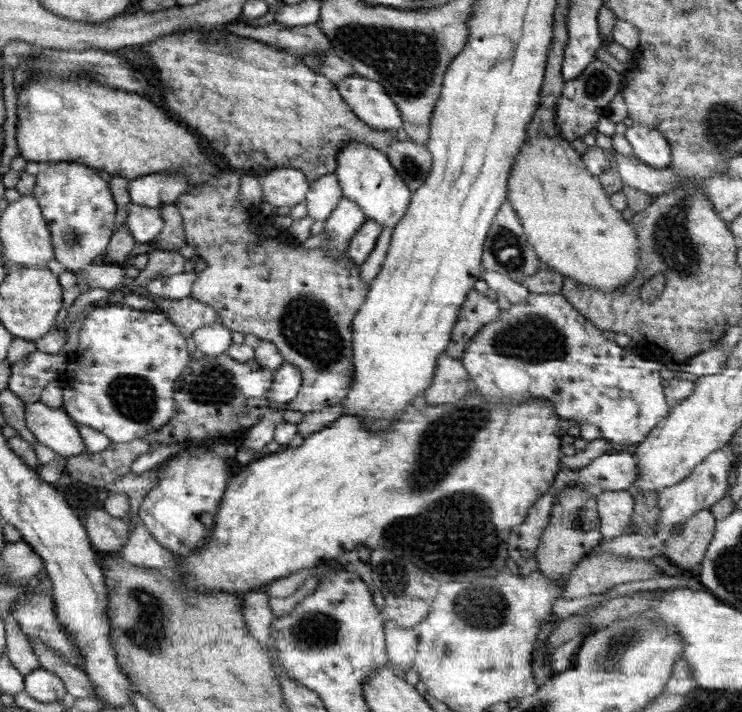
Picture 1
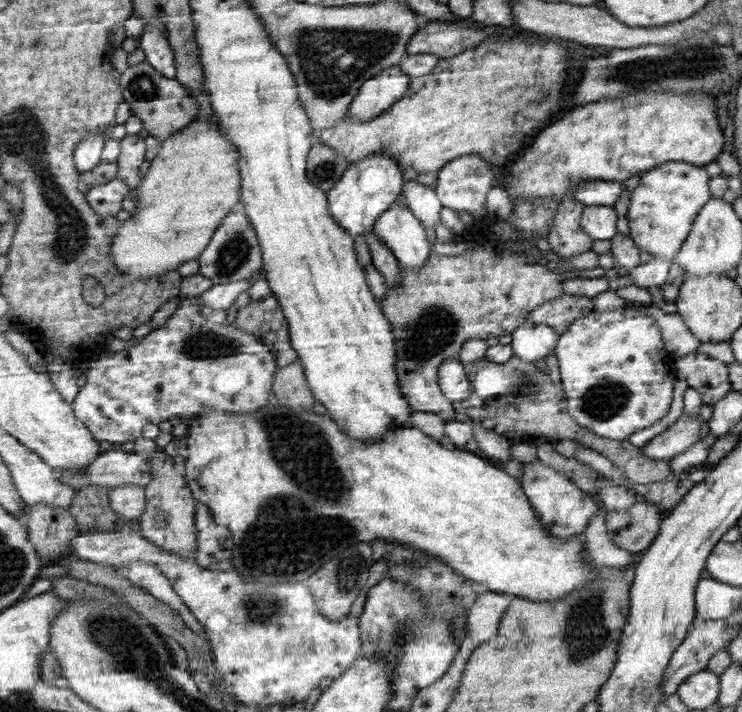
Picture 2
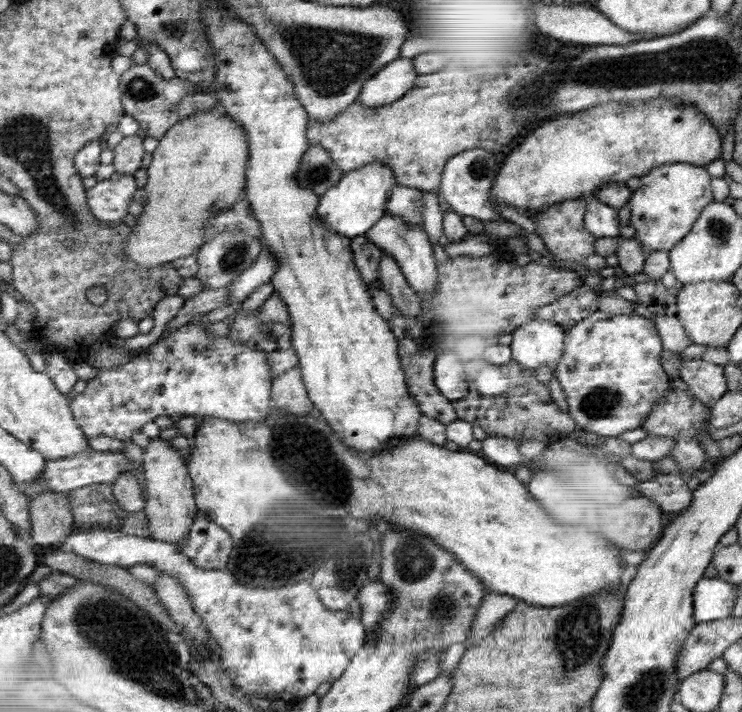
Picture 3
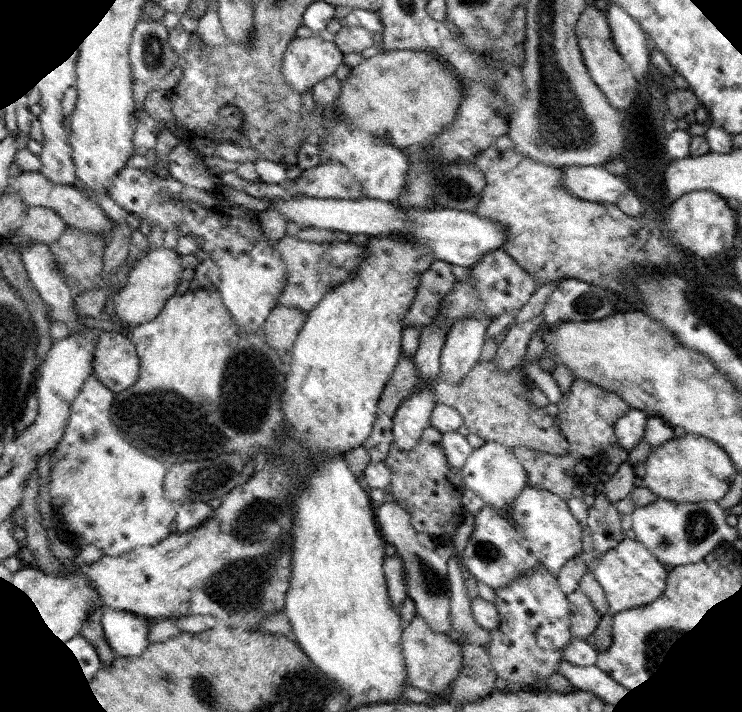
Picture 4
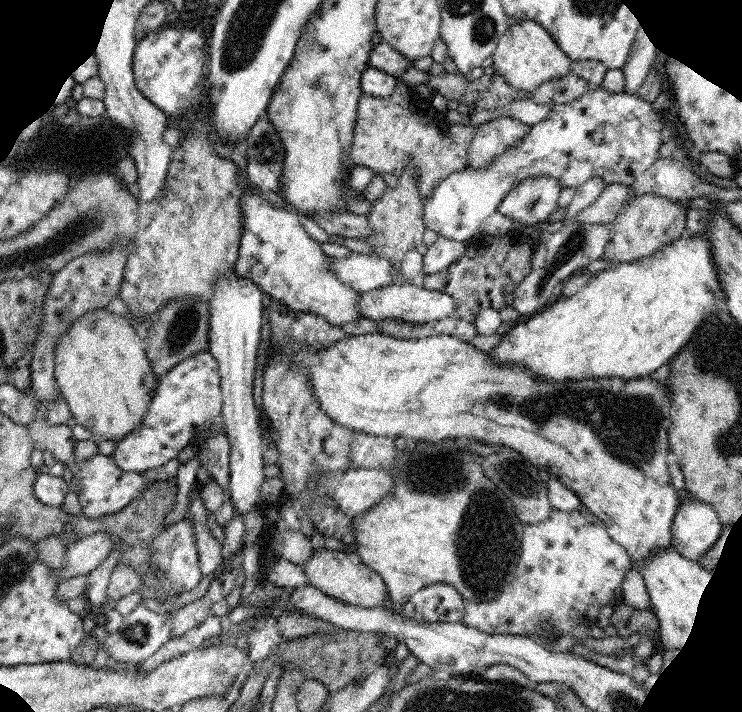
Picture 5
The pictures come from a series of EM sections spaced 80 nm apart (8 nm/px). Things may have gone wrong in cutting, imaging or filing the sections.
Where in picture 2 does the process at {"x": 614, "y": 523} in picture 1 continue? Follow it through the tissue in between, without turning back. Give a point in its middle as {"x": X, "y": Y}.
{"x": 130, "y": 501}

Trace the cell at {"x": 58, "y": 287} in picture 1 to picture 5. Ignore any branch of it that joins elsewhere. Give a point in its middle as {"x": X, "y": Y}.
{"x": 528, "y": 57}

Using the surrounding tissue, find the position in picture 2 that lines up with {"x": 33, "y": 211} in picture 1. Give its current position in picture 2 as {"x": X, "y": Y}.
{"x": 708, "y": 211}

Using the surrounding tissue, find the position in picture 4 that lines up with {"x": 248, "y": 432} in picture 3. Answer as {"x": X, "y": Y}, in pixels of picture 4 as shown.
{"x": 231, "y": 318}

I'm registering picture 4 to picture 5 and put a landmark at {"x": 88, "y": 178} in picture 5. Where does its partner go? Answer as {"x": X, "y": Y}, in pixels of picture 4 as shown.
{"x": 609, "y": 122}

